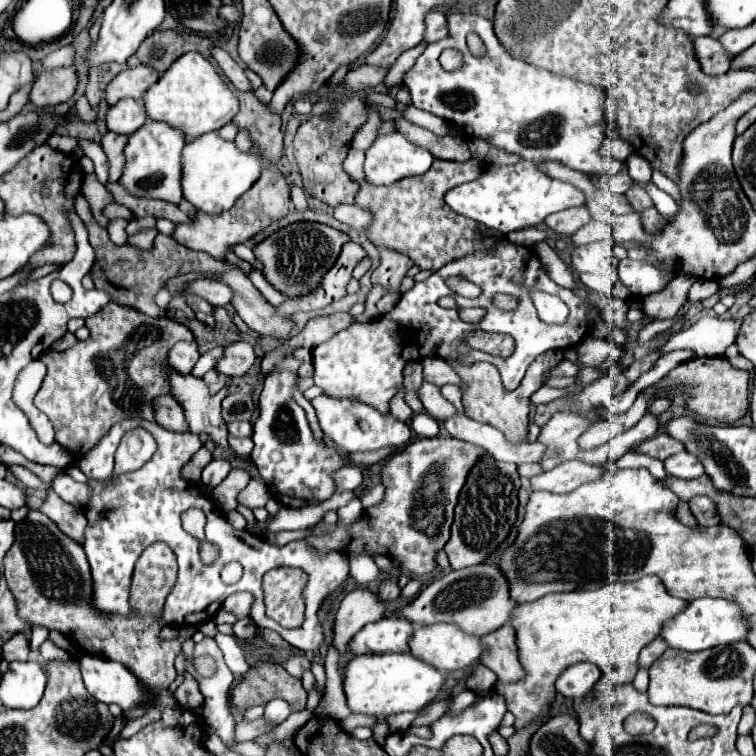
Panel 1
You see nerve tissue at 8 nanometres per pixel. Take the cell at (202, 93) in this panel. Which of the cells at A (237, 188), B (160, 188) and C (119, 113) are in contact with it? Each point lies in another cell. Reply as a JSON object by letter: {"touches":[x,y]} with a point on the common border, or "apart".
{"A":{"touches":[201,135]},"B":{"touches":[169,126]},"C":{"touches":[144,109]}}

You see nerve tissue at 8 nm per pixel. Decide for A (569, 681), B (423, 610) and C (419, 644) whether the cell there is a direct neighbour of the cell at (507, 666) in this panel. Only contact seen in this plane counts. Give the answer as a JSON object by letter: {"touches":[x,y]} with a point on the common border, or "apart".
{"A":"apart","B":{"touches":[495,629]},"C":{"touches":[482,650]}}

